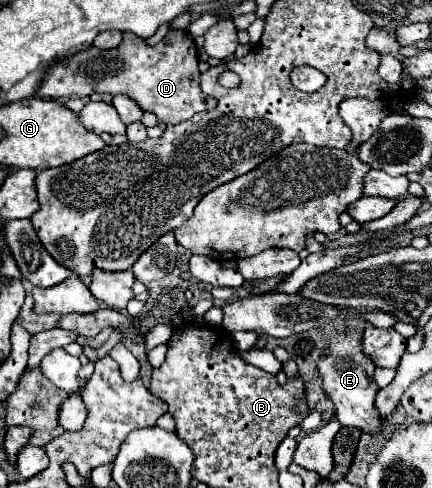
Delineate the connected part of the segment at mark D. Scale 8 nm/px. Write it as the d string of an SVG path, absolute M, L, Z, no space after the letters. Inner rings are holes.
M169 30L167 36L155 46L147 44L143 38L131 32L123 32L121 44L111 50L89 46L79 54L61 58L43 76L43 82L39 84L35 98L87 98L93 92L111 96L125 94L143 112L155 112L159 122L167 126L179 124L197 112L213 110L217 106L217 102L211 96L205 96L199 88L197 62L197 48L187 30Z

